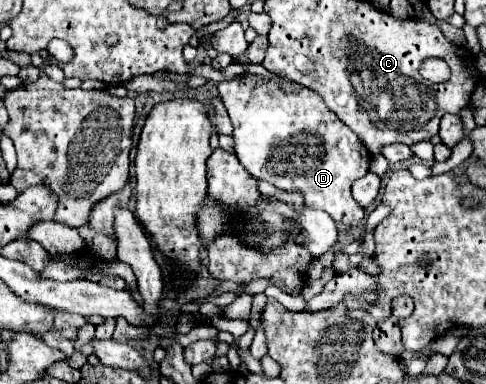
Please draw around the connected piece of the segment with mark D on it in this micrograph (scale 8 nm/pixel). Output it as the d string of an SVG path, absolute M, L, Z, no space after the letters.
M244 75L242 79L218 83L220 99L232 121L232 139L234 139L234 155L246 167L246 171L258 181L268 181L284 191L302 191L306 203L314 209L326 211L336 223L358 227L364 219L364 209L352 199L350 187L358 177L364 177L370 167L370 153L360 143L360 137L346 127L336 113L328 111L320 95L310 89L302 89L302 93L284 93L278 85L270 85L262 81L258 75Z

